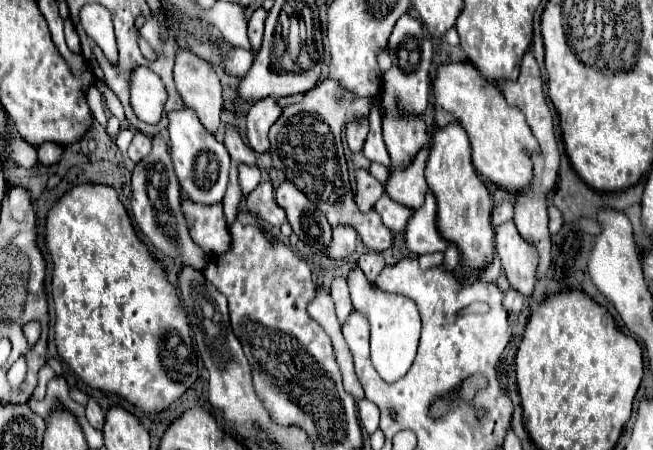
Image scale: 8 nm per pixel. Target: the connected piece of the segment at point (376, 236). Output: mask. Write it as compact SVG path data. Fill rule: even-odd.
M323 80L319 84L315 84L309 92L303 94L303 100L297 104L287 106L281 116L277 118L277 122L271 126L269 132L269 140L271 140L271 160L273 166L277 170L281 170L289 180L295 182L297 188L301 188L307 198L327 216L329 224L349 224L357 230L357 234L361 236L361 242L373 250L373 252L385 252L387 248L391 248L393 244L393 234L389 232L389 228L381 222L379 214L375 210L369 210L367 214L359 212L353 200L353 192L349 186L349 176L347 176L347 162L343 156L343 144L341 144L341 130L349 120L355 120L357 116L367 116L369 108L371 108L371 98L347 98L337 102L335 100L335 88L337 82L333 80Z

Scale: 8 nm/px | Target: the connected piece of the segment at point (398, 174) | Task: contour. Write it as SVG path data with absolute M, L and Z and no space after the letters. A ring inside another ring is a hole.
M421 148L413 162L405 170L391 170L391 176L385 184L385 192L399 204L407 208L419 208L429 190L425 182L425 164L427 164L429 148Z

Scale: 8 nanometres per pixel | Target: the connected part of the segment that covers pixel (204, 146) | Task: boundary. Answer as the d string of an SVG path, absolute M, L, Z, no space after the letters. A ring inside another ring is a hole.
M189 108L169 114L169 140L171 140L171 158L175 164L175 174L181 182L183 196L199 204L221 202L227 188L227 172L229 172L227 148L203 128L195 112ZM197 158L199 158L199 164L197 164Z

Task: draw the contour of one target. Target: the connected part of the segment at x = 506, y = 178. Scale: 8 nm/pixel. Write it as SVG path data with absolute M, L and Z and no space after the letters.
M449 62L437 68L431 90L435 98L435 124L443 128L447 122L459 122L465 128L471 142L471 162L479 176L511 192L529 186L533 178L529 154L537 150L537 140L523 112L509 106L493 82L479 76L471 62Z

